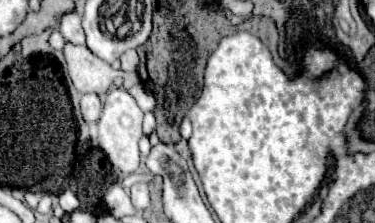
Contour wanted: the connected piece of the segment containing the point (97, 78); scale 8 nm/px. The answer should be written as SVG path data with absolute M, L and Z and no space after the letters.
M71 41L65 43L63 55L69 67L69 77L79 93L107 93L117 77L117 71L105 63L103 59L95 57L85 45L75 45Z

